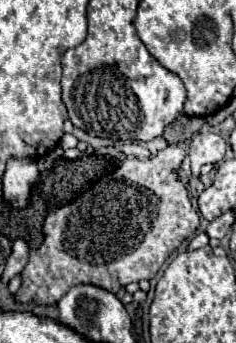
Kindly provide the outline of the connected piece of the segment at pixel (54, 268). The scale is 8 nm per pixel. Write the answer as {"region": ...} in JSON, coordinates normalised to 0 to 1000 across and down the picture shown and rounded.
{"region":[[[716,420],[665,455],[623,466],[496,466],[487,490],[453,513],[419,519],[335,577],[199,624],[182,647],[191,700],[157,729],[123,741],[123,764],[97,787],[97,828],[72,845],[72,869],[97,880],[131,869],[174,886],[233,886],[292,840],[343,822],[411,828],[462,851],[496,851],[547,822],[589,822],[606,810],[640,816],[699,770],[716,741],[742,735],[758,711],[843,665],[835,612],[818,606],[792,548],[750,507],[750,490],[767,484],[775,461],[784,437],[750,420]]]}

